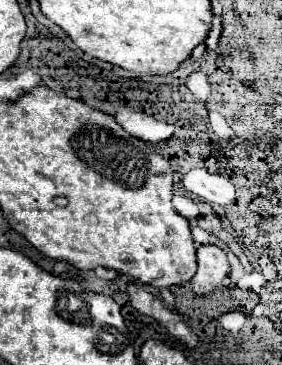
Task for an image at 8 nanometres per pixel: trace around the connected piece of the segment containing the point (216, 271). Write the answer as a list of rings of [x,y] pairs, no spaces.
[[[200,245],[198,247],[198,271],[192,277],[192,291],[198,295],[210,295],[224,277],[230,273],[230,263],[226,253],[216,245]]]

